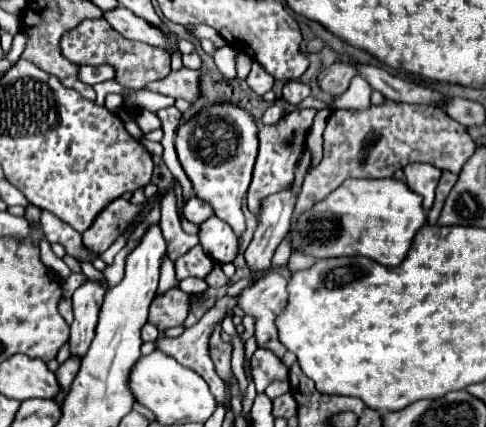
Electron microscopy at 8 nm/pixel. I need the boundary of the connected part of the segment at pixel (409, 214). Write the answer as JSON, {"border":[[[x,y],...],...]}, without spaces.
{"border":[[[350,179],[300,217],[296,227],[292,227],[292,247],[316,259],[362,255],[384,267],[396,267],[408,255],[412,239],[422,225],[426,225],[422,197],[410,191],[404,181]]]}

